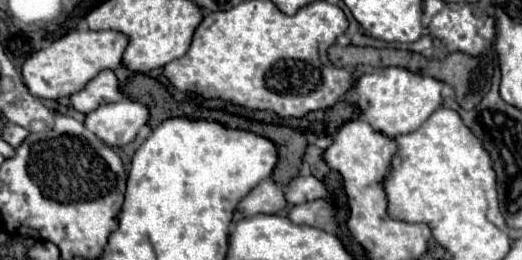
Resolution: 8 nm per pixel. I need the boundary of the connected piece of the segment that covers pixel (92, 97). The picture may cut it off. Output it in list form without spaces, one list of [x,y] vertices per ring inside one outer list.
[[[103,70],[81,92],[71,96],[71,106],[79,112],[89,114],[89,112],[97,110],[101,104],[119,102],[123,98],[127,98],[127,96],[119,90],[119,82],[117,82],[117,76],[113,74],[113,70]]]

